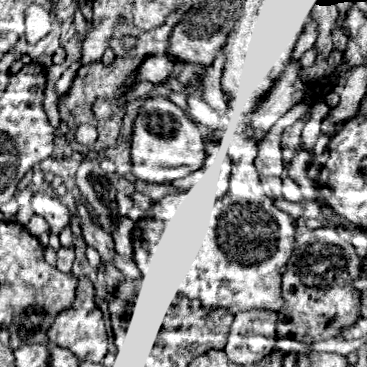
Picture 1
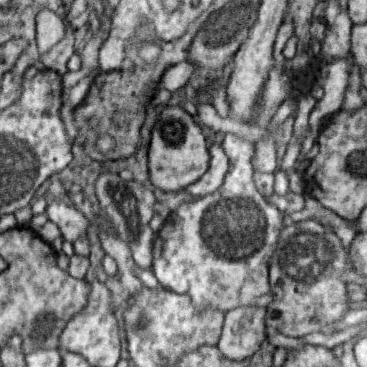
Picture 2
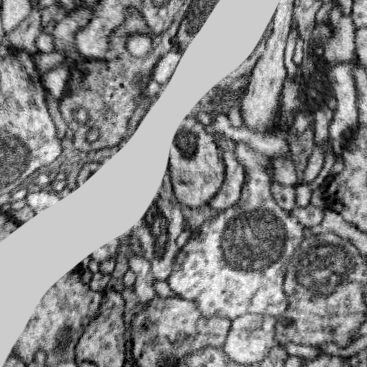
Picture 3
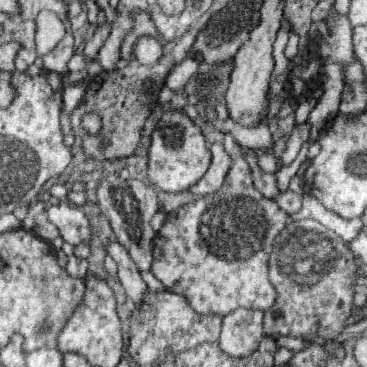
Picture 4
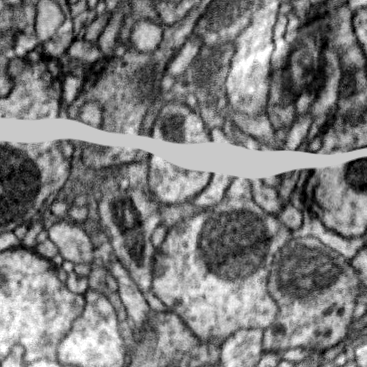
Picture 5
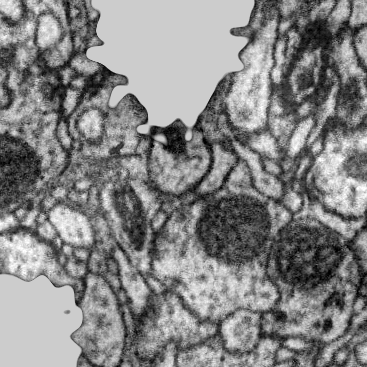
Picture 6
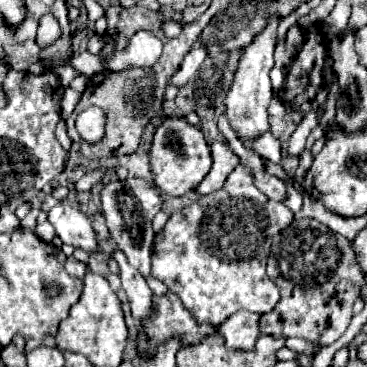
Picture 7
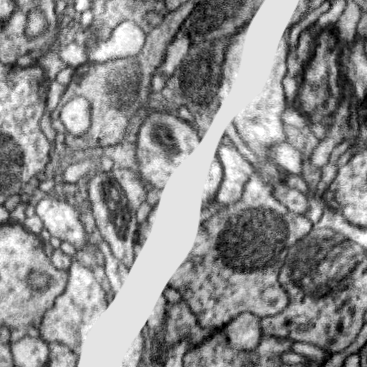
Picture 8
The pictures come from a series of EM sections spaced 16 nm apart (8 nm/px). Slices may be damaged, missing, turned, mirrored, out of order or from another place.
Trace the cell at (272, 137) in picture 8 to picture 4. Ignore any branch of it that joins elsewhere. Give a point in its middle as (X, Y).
(247, 100)

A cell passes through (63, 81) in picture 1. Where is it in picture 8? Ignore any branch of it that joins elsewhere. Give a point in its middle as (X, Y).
(56, 91)

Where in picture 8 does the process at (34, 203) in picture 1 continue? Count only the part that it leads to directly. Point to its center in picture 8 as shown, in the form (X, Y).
(62, 221)

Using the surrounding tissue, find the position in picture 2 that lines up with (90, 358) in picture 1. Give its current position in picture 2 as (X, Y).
(102, 364)

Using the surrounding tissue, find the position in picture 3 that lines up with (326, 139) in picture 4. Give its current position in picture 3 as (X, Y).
(350, 155)

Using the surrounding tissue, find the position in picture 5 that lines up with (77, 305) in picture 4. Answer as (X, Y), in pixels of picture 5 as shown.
(77, 319)

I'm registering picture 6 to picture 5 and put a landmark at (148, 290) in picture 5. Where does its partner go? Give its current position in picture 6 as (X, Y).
(148, 272)

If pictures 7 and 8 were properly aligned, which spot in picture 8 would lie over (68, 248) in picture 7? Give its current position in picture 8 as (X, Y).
(56, 241)

